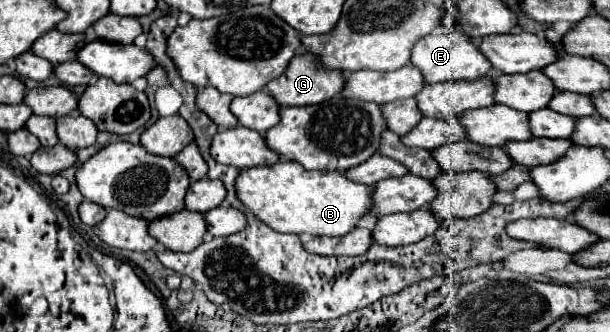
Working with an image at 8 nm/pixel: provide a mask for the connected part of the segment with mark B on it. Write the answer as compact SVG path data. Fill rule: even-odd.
M295 161L251 167L237 179L237 197L269 227L281 233L309 233L339 237L357 227L357 221L369 215L373 207L373 187L349 181L341 171L317 173L301 169Z

